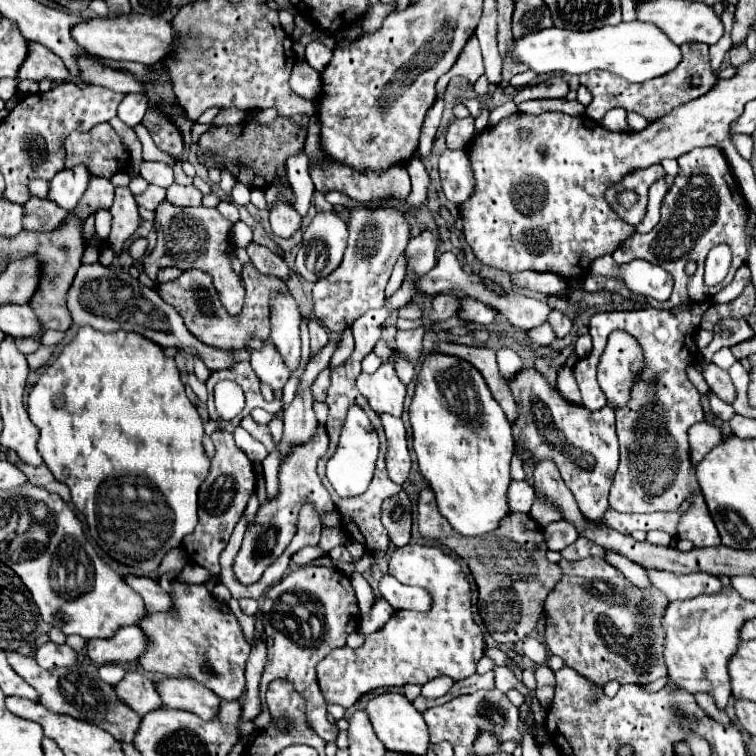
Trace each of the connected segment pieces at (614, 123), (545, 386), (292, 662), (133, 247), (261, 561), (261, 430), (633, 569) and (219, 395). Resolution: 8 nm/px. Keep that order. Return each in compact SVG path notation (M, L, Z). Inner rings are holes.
M612 109L604 115L604 119L600 121L600 125L604 125L608 131L616 131L616 133L624 133L628 131L628 123L626 123L626 111L624 109Z
M534 367L520 369L512 379L506 379L506 383L518 405L518 419L512 423L516 455L522 457L524 463L532 465L544 459L554 461L564 483L574 493L580 511L592 521L602 519L608 509L608 491L620 461L614 409L602 407L592 411L584 405L566 401L560 391Z
M304 565L288 573L280 583L272 585L262 601L264 633L268 647L268 665L260 681L262 713L254 719L258 729L270 723L270 713L264 701L264 693L270 681L286 679L304 697L307 707L307 721L324 741L334 741L338 729L326 717L326 701L318 689L316 665L336 647L346 645L346 637L358 629L358 603L356 593L342 571L324 565Z
M134 239L128 247L128 253L132 255L132 259L142 259L144 253L146 253L146 239Z
M318 427L314 441L292 449L292 453L280 465L280 495L276 501L260 505L256 519L252 525L248 525L242 547L234 559L234 573L242 585L256 583L262 577L262 573L266 571L266 567L288 547L288 543L292 541L292 537L296 533L298 511L304 501L312 501L316 505L318 513L330 511L334 507L326 487L322 485L322 481L316 473L316 463L320 457L326 455L326 451L328 451L328 433L324 427Z
M250 415L244 417L240 425L242 425L242 427L244 427L256 441L260 441L260 443L268 449L268 453L276 451L276 443L274 443L274 439L272 439L272 435L270 435L270 431L268 431L266 425L258 425Z
M606 551L606 561L608 561L610 565L618 567L618 569L624 573L624 577L626 577L628 581L632 581L636 587L640 587L640 589L652 587L652 581L650 581L650 577L648 577L646 569L640 567L640 565L636 565L636 563L632 563L630 559L626 559L626 557L622 557L622 555L616 555L616 553L612 553L612 551Z
M220 381L214 387L214 399L216 399L216 409L224 421L230 421L244 409L244 393L236 383Z

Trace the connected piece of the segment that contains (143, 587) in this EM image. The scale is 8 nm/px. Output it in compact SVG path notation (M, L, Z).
M124 575L124 581L144 599L146 611L148 613L160 613L160 611L168 611L172 605L170 595L160 587L158 579L150 579L146 575Z

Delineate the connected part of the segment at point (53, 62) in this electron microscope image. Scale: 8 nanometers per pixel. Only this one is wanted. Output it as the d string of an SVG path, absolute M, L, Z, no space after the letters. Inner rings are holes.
M28 41L28 57L24 59L24 65L20 67L18 79L34 79L42 81L44 77L50 77L56 83L62 83L70 77L66 65L60 57L56 57L48 47L40 43Z

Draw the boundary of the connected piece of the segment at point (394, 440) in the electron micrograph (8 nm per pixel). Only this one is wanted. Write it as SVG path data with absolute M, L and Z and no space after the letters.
M380 415L382 425L388 439L388 453L386 453L386 469L394 483L404 483L410 471L410 451L406 445L406 429L400 417L392 415Z

